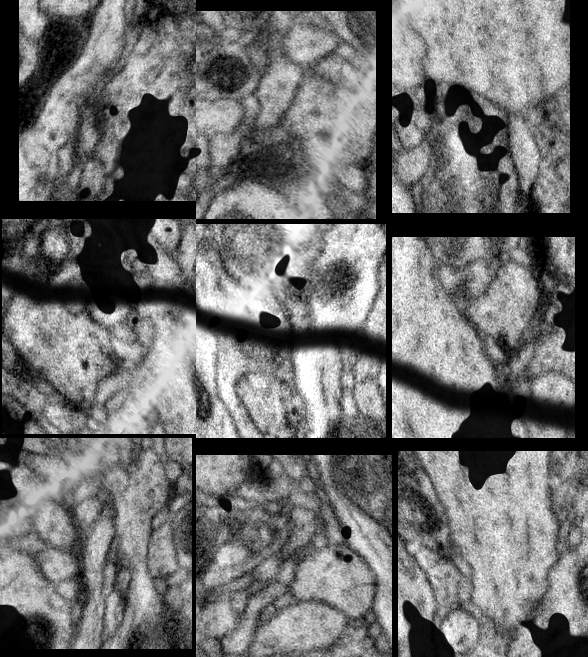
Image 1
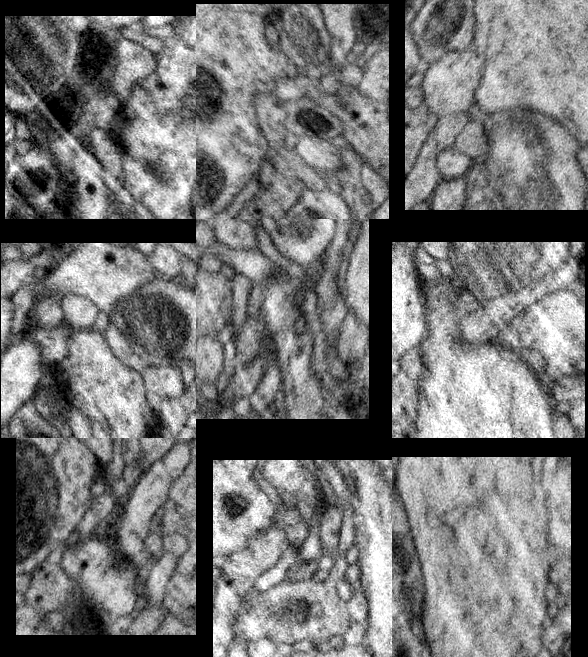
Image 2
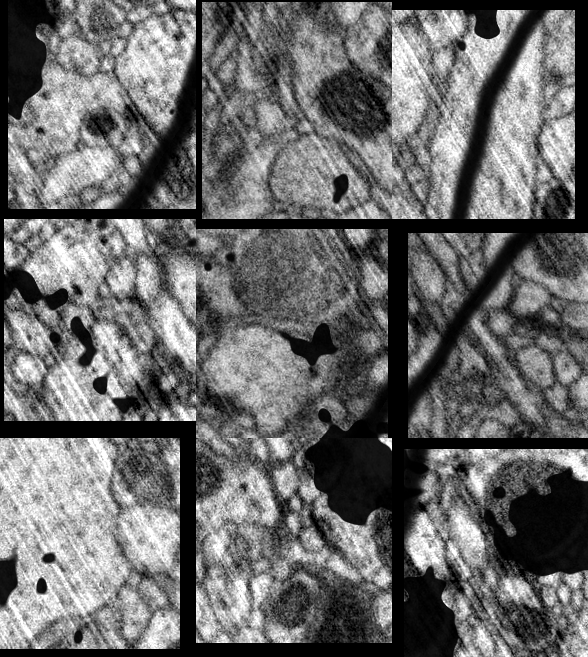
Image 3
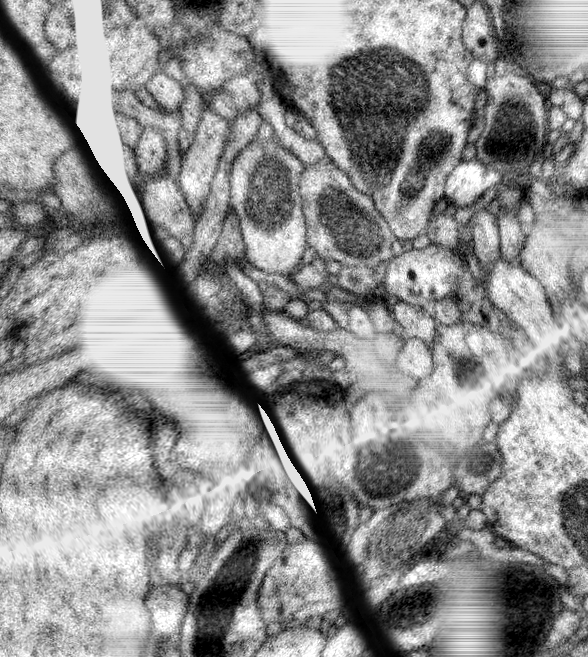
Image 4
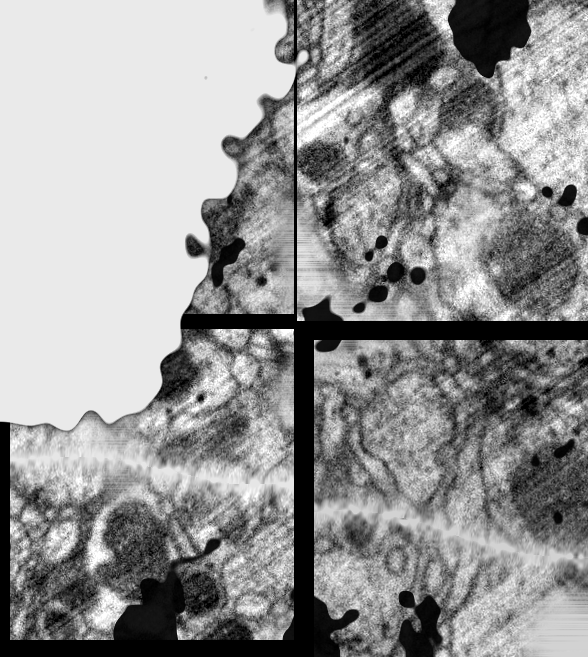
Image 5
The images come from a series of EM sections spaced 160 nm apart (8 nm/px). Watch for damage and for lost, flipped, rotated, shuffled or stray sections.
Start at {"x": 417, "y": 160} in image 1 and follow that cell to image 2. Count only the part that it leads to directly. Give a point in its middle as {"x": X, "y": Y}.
{"x": 447, "y": 203}

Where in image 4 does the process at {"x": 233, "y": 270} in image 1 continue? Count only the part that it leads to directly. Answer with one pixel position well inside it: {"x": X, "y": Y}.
{"x": 263, "y": 186}

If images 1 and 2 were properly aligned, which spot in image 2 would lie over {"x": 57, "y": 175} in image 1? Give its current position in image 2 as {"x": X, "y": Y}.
{"x": 99, "y": 183}

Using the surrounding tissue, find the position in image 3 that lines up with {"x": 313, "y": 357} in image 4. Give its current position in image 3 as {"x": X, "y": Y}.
{"x": 519, "y": 396}

